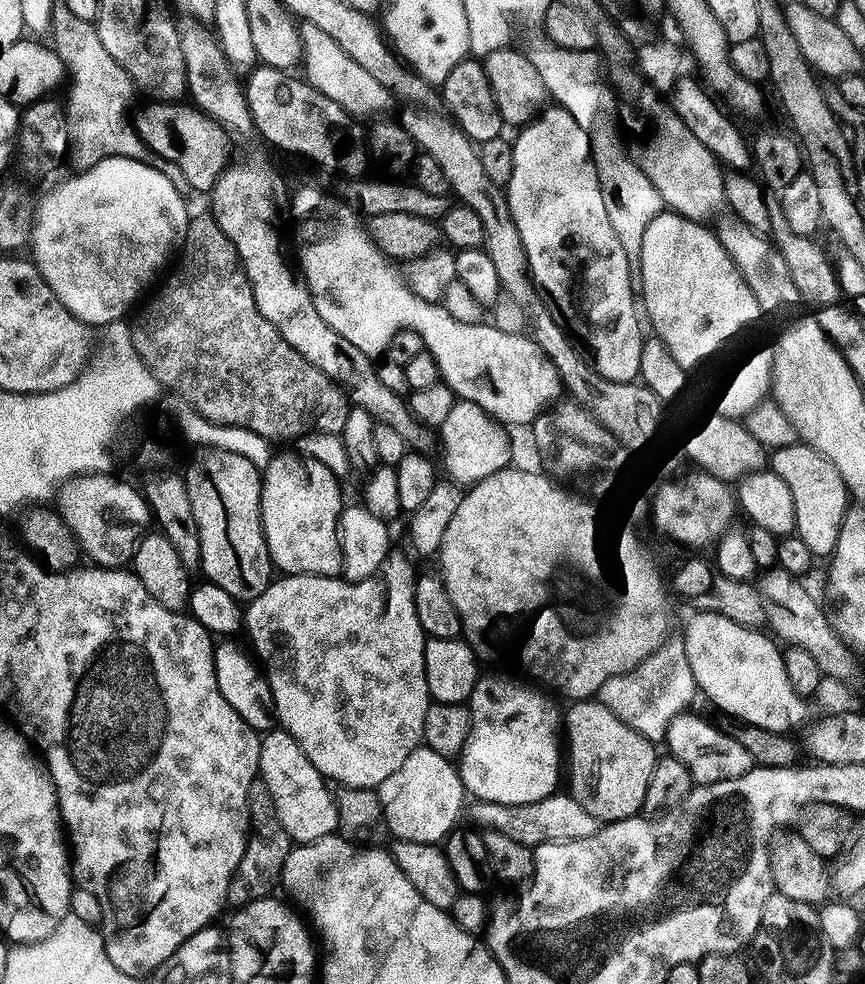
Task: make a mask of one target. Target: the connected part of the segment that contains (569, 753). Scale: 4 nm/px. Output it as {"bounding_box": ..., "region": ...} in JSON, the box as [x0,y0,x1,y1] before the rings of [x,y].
{"bounding_box":[562,698,658,822],"region":[[[599,698],[577,700],[567,706],[568,712],[566,708],[562,716],[562,732],[566,737],[567,795],[572,796],[586,814],[594,814],[597,822],[641,815],[646,786],[650,786],[658,759],[657,745],[622,722]]]}

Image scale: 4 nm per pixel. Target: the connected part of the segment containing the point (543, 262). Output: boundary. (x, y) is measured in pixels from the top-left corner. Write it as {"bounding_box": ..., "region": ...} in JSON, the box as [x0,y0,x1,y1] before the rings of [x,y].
{"bounding_box":[506,107,646,384],"region":[[[545,107],[539,115],[523,125],[517,131],[520,133],[516,141],[511,141],[512,173],[506,185],[510,214],[514,214],[518,234],[522,234],[522,246],[526,246],[532,277],[560,327],[567,332],[584,359],[591,363],[598,374],[602,374],[602,378],[631,384],[640,375],[642,346],[646,336],[640,333],[641,313],[638,311],[637,297],[636,300],[632,297],[634,285],[630,282],[626,250],[622,250],[622,242],[618,242],[614,226],[610,226],[606,202],[602,202],[600,179],[592,161],[588,135],[564,108],[551,107]]]}

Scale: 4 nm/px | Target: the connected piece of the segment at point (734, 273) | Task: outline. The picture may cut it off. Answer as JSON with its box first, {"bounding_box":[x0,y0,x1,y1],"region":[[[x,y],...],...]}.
{"bounding_box":[642,210,772,418],"region":[[[665,210],[646,226],[646,238],[642,238],[642,308],[652,319],[655,335],[662,338],[668,353],[685,372],[701,372],[710,391],[716,395],[714,408],[724,416],[743,418],[761,404],[772,387],[772,354],[768,348],[732,348],[748,332],[748,327],[762,316],[759,302],[750,286],[740,277],[736,263],[728,251],[720,245],[715,231],[707,232],[703,223],[687,220],[671,210]]]}

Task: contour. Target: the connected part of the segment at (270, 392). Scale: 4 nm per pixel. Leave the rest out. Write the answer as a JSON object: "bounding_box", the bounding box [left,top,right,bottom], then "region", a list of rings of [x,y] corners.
{"bounding_box":[130,214,350,442],"region":[[[196,214],[191,217],[184,241],[179,245],[179,252],[180,257],[177,258],[172,273],[165,278],[164,285],[148,301],[144,300],[139,305],[140,313],[134,318],[132,316],[130,320],[134,350],[138,354],[138,358],[142,358],[146,370],[150,370],[150,374],[154,374],[161,389],[168,391],[169,388],[170,391],[177,392],[185,400],[183,403],[187,407],[194,409],[199,416],[210,422],[225,424],[231,428],[245,428],[254,434],[265,436],[270,442],[288,440],[291,436],[303,438],[309,434],[322,432],[340,433],[346,426],[350,407],[348,397],[334,381],[326,378],[326,374],[322,374],[322,370],[310,366],[310,362],[306,362],[306,358],[302,358],[302,354],[298,354],[298,350],[294,350],[294,346],[290,346],[290,342],[286,342],[286,338],[282,338],[282,334],[278,334],[278,330],[274,330],[274,326],[270,326],[270,322],[266,322],[266,318],[262,318],[262,314],[254,302],[252,283],[246,278],[244,267],[238,258],[238,250],[234,250],[234,246],[228,241],[226,234],[222,234],[222,230],[216,224],[216,219],[211,214],[204,214],[204,216]]]}

